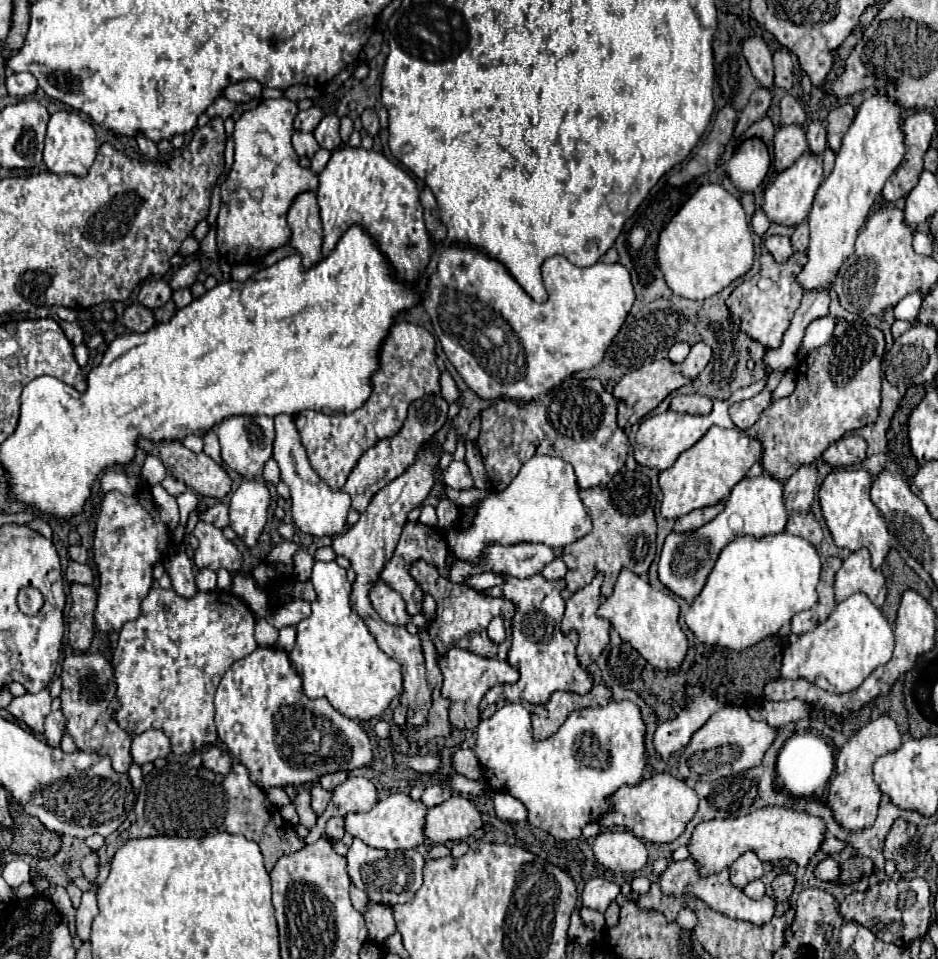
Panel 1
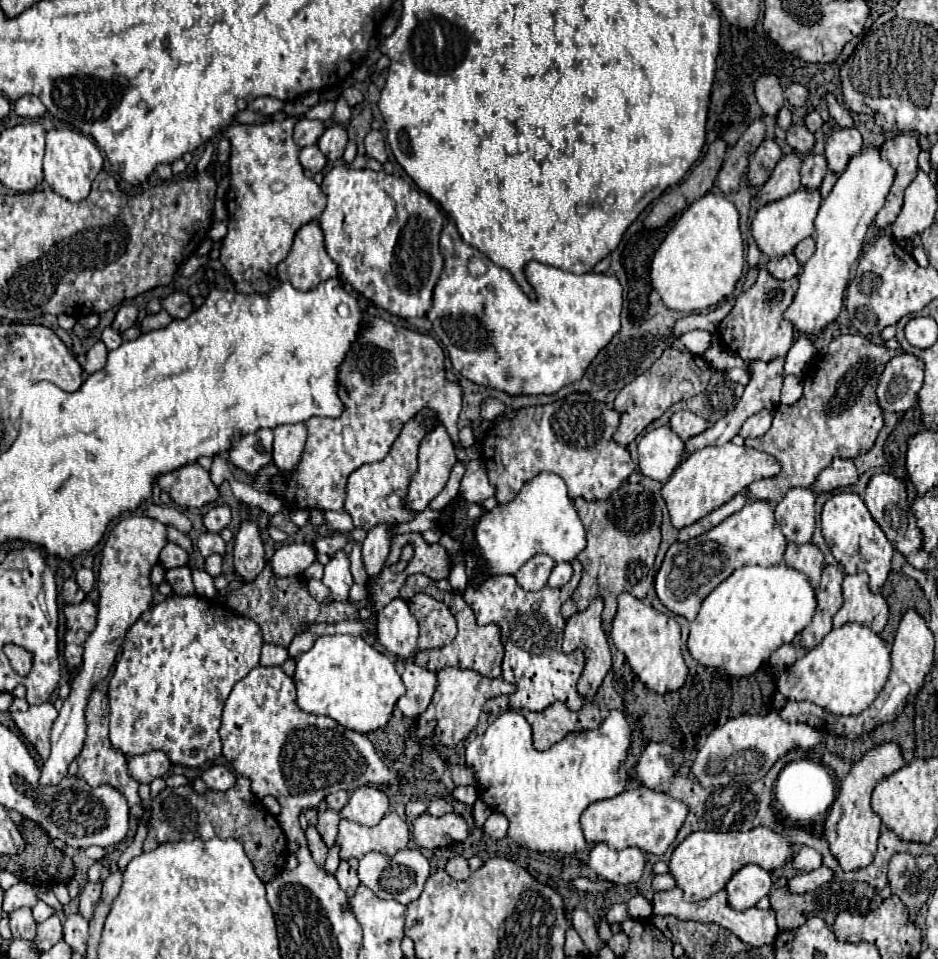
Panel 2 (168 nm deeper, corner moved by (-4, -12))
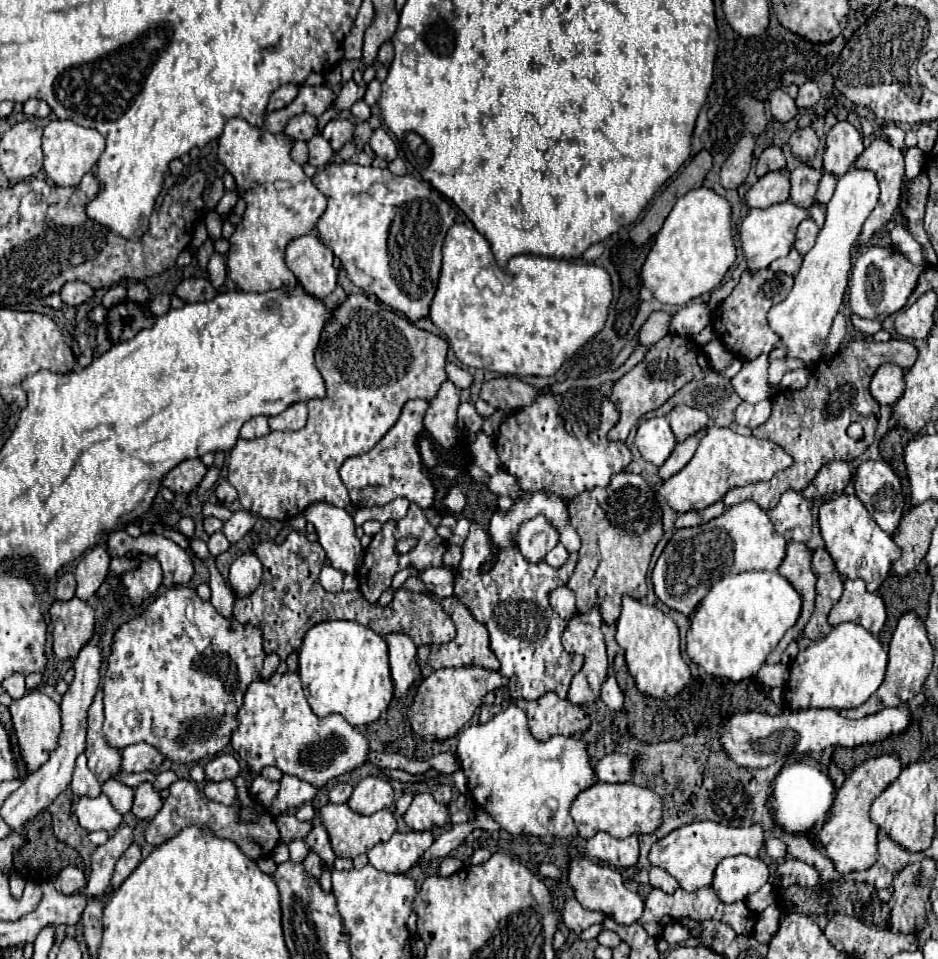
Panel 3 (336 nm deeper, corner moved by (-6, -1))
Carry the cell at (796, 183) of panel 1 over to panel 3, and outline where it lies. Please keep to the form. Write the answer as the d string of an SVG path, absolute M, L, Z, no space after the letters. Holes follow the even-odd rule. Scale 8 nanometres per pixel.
M785 201L785 203L773 205L773 207L763 209L763 211L761 209L751 209L749 215L743 219L741 229L739 229L739 243L741 243L741 251L743 251L743 257L747 261L749 273L765 269L765 267L769 267L771 261L775 261L779 257L785 257L789 253L789 247L795 241L797 225L805 217L813 217L819 227L825 223L825 211L819 209L817 205L813 205L809 209L803 209L803 207L793 205L791 201Z

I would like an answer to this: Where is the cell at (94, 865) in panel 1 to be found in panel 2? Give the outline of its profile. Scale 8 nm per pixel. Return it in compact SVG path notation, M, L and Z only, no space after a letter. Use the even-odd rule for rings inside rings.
M87 882L81 890L81 900L79 900L79 912L91 920L93 908L99 904L101 900L101 882Z

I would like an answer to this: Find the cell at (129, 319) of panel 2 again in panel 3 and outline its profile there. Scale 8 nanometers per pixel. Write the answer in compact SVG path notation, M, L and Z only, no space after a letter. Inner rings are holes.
M129 283L129 293L127 293L129 301L137 301L137 303L145 303L149 299L149 289L143 283Z

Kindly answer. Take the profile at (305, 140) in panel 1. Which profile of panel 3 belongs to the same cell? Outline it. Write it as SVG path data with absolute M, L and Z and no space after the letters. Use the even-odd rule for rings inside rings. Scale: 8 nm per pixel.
M321 135L311 137L307 143L309 143L309 163L311 163L313 167L317 167L317 169L325 167L325 165L331 161L333 153L335 153L335 151L331 149L331 145L329 145Z

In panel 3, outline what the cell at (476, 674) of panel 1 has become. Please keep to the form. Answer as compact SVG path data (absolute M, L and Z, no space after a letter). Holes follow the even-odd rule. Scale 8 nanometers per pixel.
M451 667L431 673L417 687L413 705L407 711L407 719L413 727L413 733L425 741L455 737L457 731L469 723L477 707L481 707L483 695L501 689L505 685L507 685L505 677L501 677L497 671L489 671L483 667Z

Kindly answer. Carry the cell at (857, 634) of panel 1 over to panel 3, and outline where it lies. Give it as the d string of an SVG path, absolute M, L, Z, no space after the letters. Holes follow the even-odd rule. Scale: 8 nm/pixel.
M841 623L825 639L811 643L791 665L791 677L783 689L787 709L851 709L865 703L883 683L887 669L887 651L859 623Z

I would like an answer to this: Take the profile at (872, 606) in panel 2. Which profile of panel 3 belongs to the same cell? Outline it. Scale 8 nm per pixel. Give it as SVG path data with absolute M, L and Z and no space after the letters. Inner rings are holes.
M845 579L845 591L833 605L829 623L835 627L839 623L851 621L865 627L871 635L877 635L883 629L885 619L887 615L883 599L875 593L869 593L861 579Z

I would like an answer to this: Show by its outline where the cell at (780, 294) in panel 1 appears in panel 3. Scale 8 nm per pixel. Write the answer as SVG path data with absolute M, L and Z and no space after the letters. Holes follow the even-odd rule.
M761 269L755 275L749 275L747 271L741 275L741 281L733 289L733 293L717 305L711 317L711 325L715 331L715 337L733 353L735 345L735 357L741 361L749 361L759 357L761 353L769 353L777 343L779 335L773 333L767 325L767 311L783 301L793 287L793 277L785 273L773 273L771 269Z

